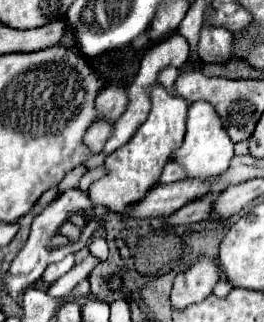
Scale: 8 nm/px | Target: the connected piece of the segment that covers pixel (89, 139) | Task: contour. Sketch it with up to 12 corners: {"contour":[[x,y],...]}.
{"contour":[[94,122],[84,134],[84,144],[100,152],[112,124]]}

